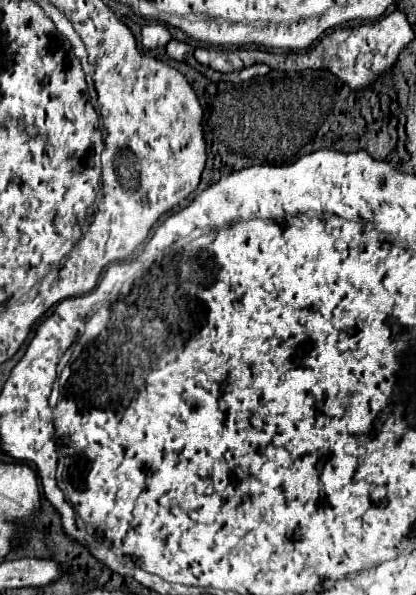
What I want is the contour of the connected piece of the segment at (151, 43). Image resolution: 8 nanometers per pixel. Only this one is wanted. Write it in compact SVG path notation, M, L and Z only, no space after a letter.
M147 25L141 31L141 43L147 49L155 49L155 47L165 47L171 41L171 33L167 31L165 25Z

